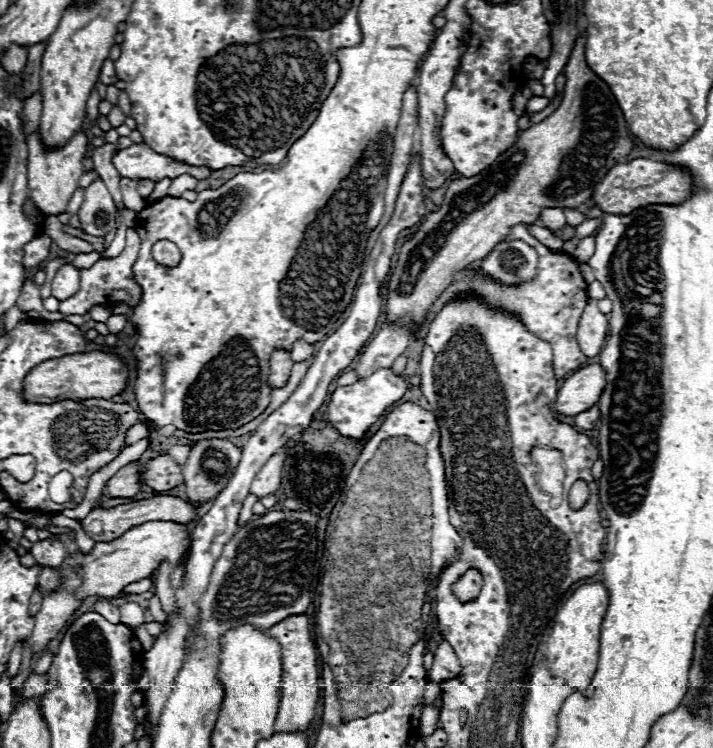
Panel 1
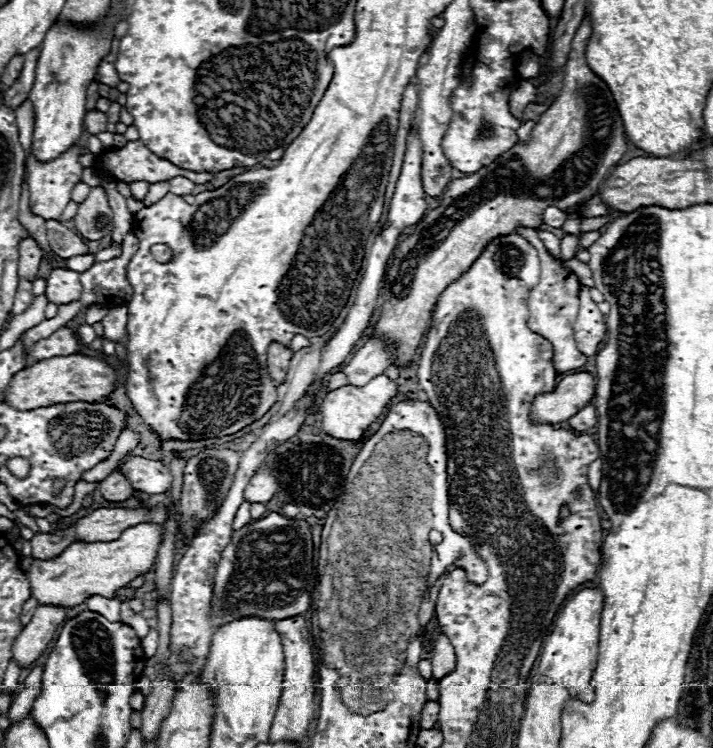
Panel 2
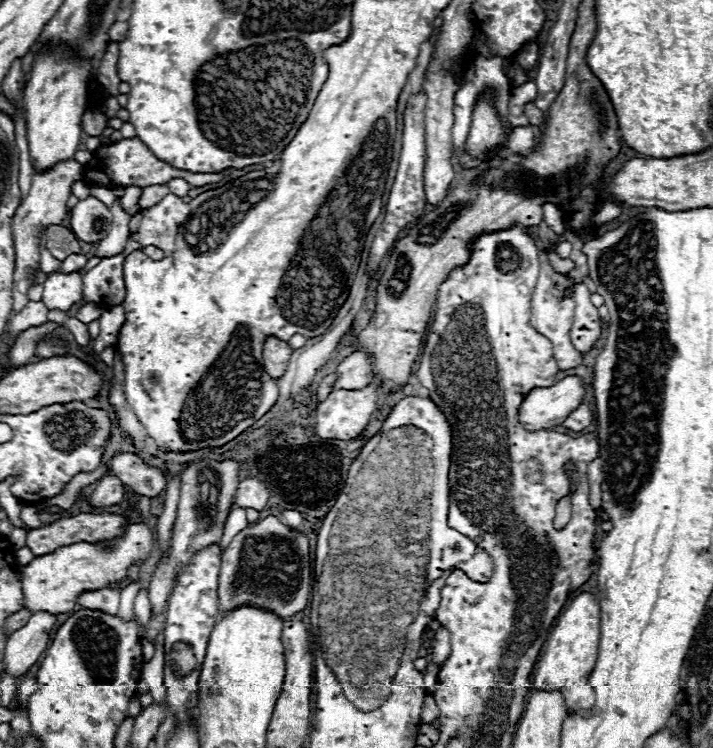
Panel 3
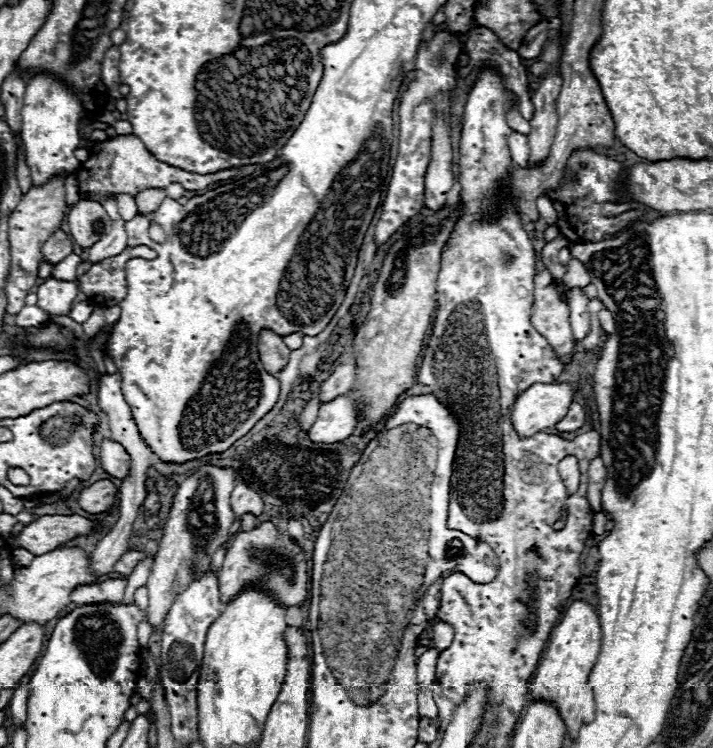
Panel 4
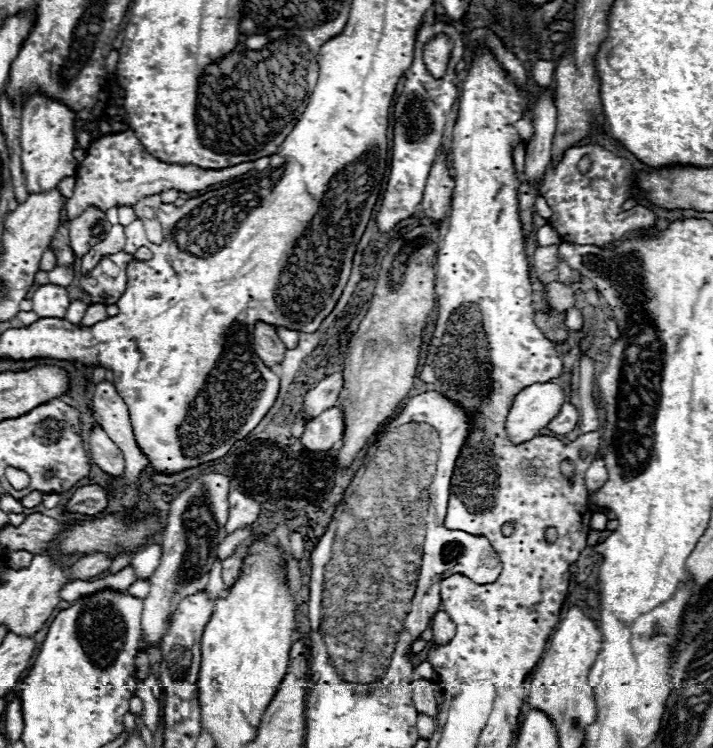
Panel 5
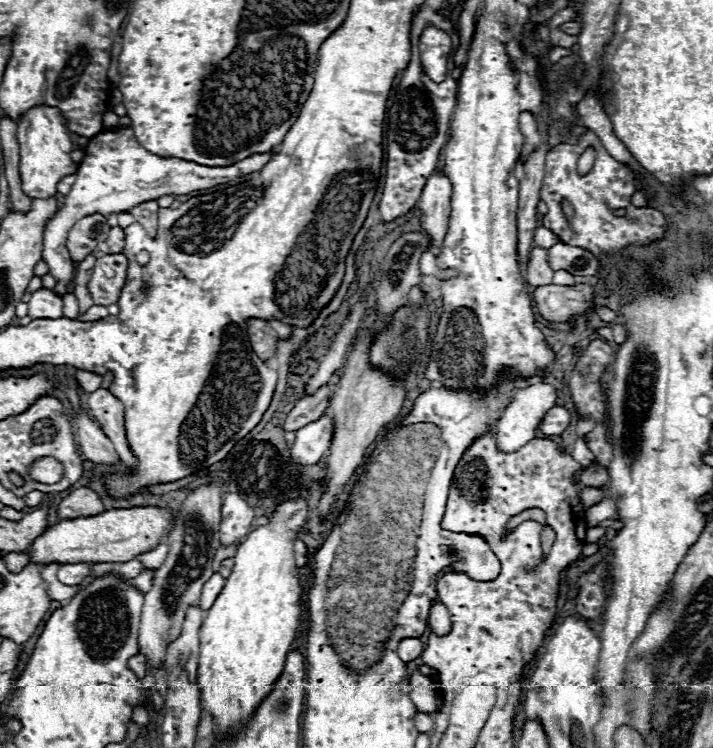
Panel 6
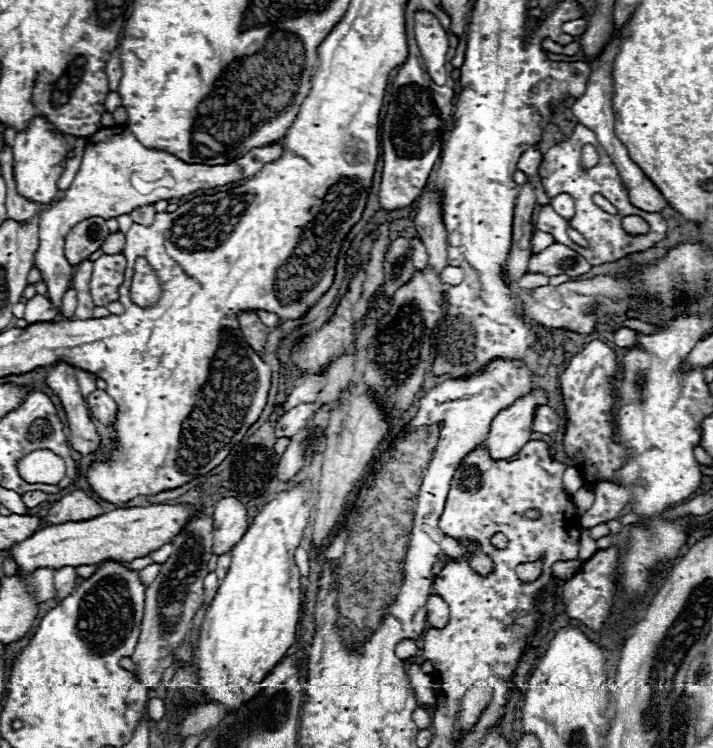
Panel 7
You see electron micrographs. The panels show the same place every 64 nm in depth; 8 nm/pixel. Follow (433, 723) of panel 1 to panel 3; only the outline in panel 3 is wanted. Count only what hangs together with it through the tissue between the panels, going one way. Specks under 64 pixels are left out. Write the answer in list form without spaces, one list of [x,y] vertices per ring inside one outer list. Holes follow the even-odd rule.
[[[426,696],[422,704],[422,724],[432,724],[436,718],[438,718],[438,704],[434,702],[432,696]]]

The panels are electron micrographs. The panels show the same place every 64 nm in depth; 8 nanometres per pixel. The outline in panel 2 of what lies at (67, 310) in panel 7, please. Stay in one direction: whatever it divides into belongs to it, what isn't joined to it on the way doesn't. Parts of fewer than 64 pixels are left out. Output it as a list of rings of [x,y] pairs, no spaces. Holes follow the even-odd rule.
[[[90,306],[88,310],[86,310],[86,324],[94,324],[94,322],[102,322],[102,318],[106,316],[106,308],[102,308],[102,306]]]

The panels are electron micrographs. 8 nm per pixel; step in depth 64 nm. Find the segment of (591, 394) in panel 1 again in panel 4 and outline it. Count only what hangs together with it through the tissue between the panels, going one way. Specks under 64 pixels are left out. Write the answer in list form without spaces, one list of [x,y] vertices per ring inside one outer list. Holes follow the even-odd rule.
[[[570,382],[534,384],[524,390],[512,410],[512,424],[520,436],[532,436],[556,426],[574,402],[576,388]]]

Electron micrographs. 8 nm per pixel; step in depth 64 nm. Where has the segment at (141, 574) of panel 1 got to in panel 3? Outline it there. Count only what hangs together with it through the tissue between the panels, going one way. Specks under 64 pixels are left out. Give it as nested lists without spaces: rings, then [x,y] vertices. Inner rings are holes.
[[[138,522],[128,526],[126,534],[112,548],[106,548],[102,544],[78,542],[58,548],[52,554],[36,556],[30,564],[20,566],[18,570],[24,590],[24,606],[28,606],[32,614],[38,610],[46,610],[50,614],[70,612],[78,604],[78,594],[86,590],[108,588],[112,584],[128,580],[128,568],[134,562],[144,562],[150,556],[152,546],[154,546],[154,532],[146,524]]]

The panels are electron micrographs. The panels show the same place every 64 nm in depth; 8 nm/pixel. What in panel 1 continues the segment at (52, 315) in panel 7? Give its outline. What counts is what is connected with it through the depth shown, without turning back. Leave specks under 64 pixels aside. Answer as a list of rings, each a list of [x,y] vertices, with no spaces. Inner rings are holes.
[[[64,264],[58,268],[52,280],[52,296],[66,300],[80,290],[80,270],[74,264]]]

